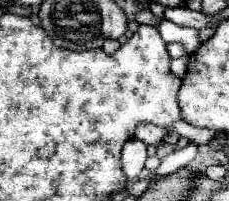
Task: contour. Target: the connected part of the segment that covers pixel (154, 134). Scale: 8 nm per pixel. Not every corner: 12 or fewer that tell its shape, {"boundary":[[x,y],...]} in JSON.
{"boundary":[[139,125],[135,137],[147,145],[163,145],[167,129]]}

